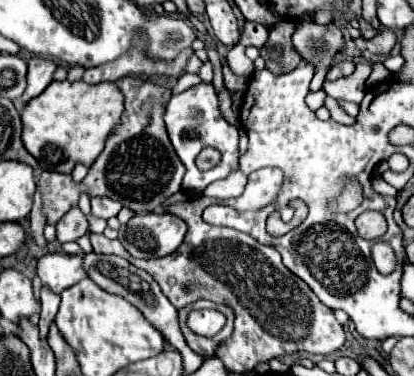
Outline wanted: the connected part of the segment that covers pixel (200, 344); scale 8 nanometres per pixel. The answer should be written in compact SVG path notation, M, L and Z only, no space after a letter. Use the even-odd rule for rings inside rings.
M199 300L199 302L195 302L195 304L189 304L189 306L185 306L185 308L178 310L178 321L180 330L187 345L194 352L203 357L207 355L215 355L216 347L221 342L225 342L225 338L229 338L229 336L231 336L231 332L233 332L233 310L231 310L231 308L227 308L225 304L211 304L211 302ZM201 306L203 306L203 308L205 308L205 306L211 306L211 308L213 308L213 306L215 306L215 310L219 310L219 312L227 318L227 324L221 328L219 333L211 338L199 337L196 334L193 334L193 332L191 332L186 326L186 319L189 310L201 308Z

